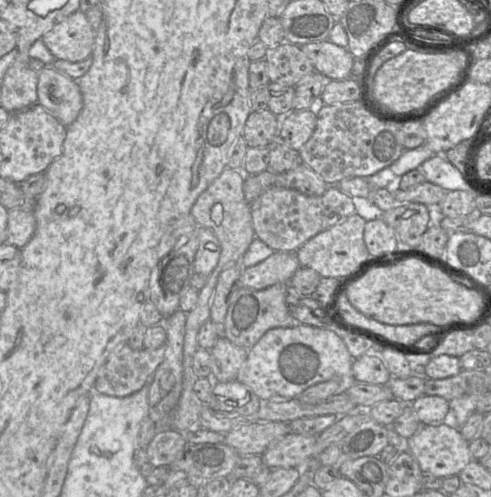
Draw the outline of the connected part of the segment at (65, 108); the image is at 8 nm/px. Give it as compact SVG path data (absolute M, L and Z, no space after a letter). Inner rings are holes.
M45 66L38 73L37 104L68 127L82 109L82 93L76 80Z

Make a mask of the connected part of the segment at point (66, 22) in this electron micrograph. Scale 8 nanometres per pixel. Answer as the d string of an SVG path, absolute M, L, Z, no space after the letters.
M78 10L56 23L41 39L55 59L79 62L91 57L95 31Z

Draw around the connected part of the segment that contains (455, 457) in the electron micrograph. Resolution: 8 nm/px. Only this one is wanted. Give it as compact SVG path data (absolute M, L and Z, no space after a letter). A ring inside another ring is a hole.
M446 423L421 425L418 431L408 438L408 443L408 451L418 463L422 473L440 479L459 475L472 460L469 442L461 434L460 428L453 428Z

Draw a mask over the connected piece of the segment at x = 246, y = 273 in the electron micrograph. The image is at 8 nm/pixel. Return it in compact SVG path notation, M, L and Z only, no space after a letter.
M275 251L264 261L242 268L239 286L263 290L278 283L289 283L299 268L300 263L295 252Z

